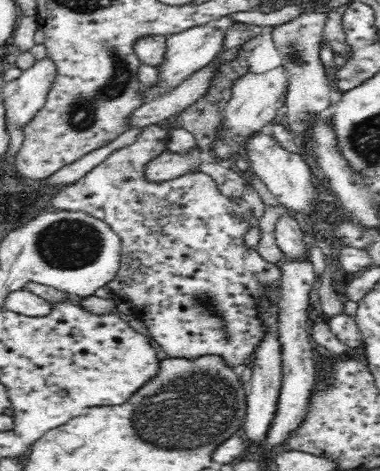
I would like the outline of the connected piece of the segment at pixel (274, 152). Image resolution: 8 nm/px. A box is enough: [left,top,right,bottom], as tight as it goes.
[244,131,317,212]

